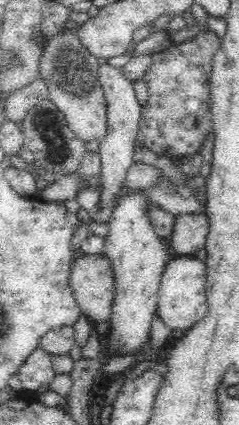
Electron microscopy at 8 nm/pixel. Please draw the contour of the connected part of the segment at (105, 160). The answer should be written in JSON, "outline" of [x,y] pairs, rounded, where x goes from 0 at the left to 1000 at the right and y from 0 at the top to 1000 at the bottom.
{"outline":[[[448,146],[418,148],[410,153],[410,193],[435,212],[452,249],[452,313],[439,318],[439,327],[423,332],[423,348],[410,360],[423,402],[410,440],[418,461],[402,487],[406,496],[427,496],[427,492],[448,492],[473,478],[485,459],[527,438],[531,402],[561,384],[569,318],[586,299],[594,247],[569,228],[561,195],[506,169],[506,160],[481,160]]]}

